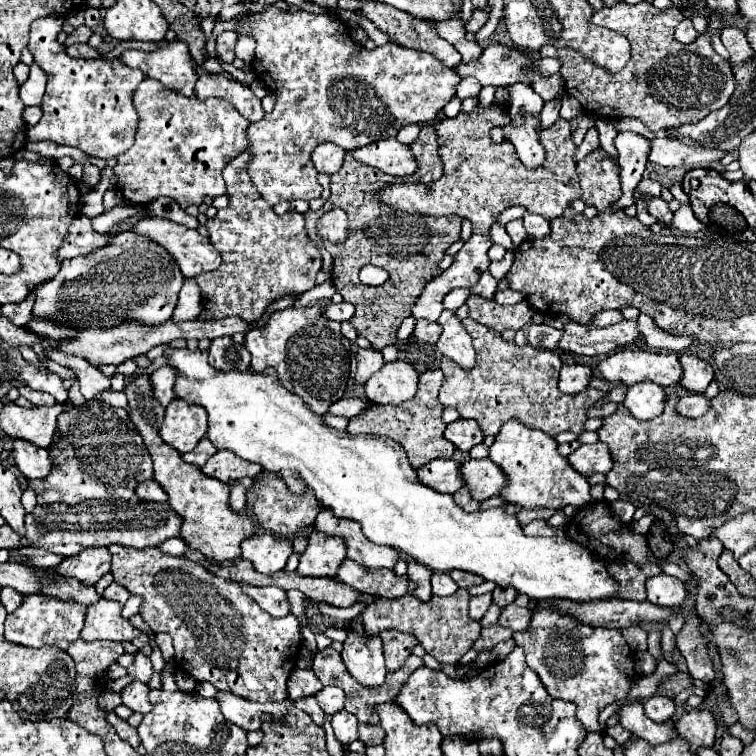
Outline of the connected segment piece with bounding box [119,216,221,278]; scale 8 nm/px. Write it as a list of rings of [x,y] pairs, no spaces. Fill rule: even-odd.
[[[147,216],[147,218],[141,218],[137,220],[135,224],[129,222],[129,220],[121,220],[121,232],[125,230],[131,230],[135,232],[137,236],[143,236],[143,238],[149,238],[153,240],[155,244],[159,244],[161,248],[165,248],[173,258],[175,262],[179,264],[181,272],[185,278],[193,278],[197,274],[203,274],[203,272],[211,272],[215,270],[219,264],[221,264],[221,256],[219,252],[213,248],[211,240],[207,236],[201,236],[197,230],[191,230],[183,224],[177,224],[177,222],[171,222],[171,220],[165,220],[165,218],[155,218],[155,216]]]

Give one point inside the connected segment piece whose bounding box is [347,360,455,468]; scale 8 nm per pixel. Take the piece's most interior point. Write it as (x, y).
(417, 426)

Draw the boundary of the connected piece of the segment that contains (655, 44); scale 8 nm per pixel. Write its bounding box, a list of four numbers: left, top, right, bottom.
[539,2,735,132]

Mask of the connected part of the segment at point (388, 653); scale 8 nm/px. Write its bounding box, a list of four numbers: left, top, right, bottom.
[381,630,419,672]

